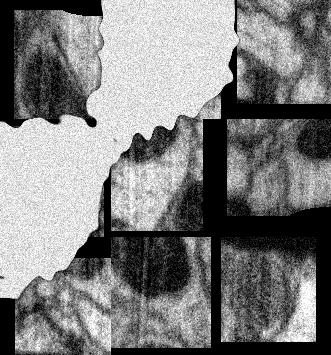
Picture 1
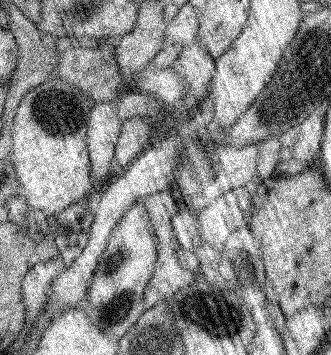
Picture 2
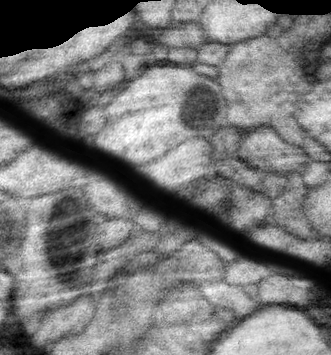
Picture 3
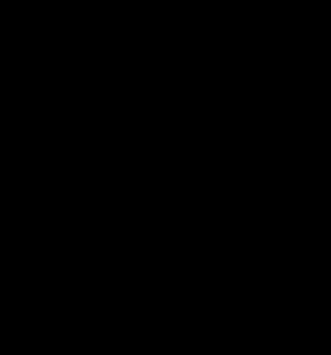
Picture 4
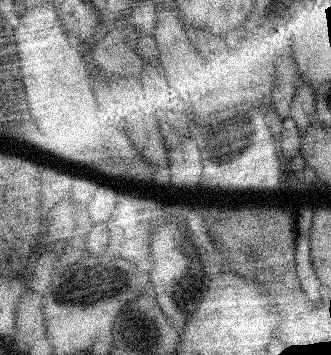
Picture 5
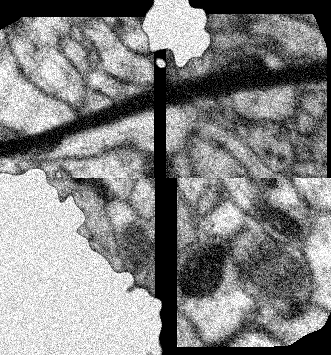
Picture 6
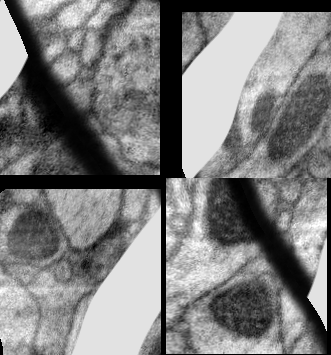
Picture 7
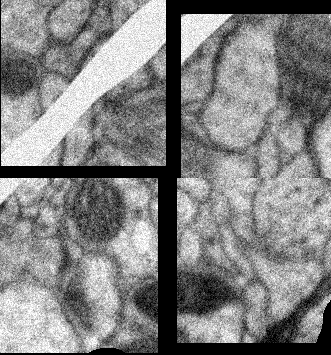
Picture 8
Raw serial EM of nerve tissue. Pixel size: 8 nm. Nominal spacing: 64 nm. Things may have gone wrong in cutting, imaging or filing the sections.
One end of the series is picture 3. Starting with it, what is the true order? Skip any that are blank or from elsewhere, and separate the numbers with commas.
3, 8, 5, 2, 6, 1, 7

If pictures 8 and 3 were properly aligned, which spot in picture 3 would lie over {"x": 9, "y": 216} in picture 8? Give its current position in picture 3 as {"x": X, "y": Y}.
{"x": 82, "y": 128}

